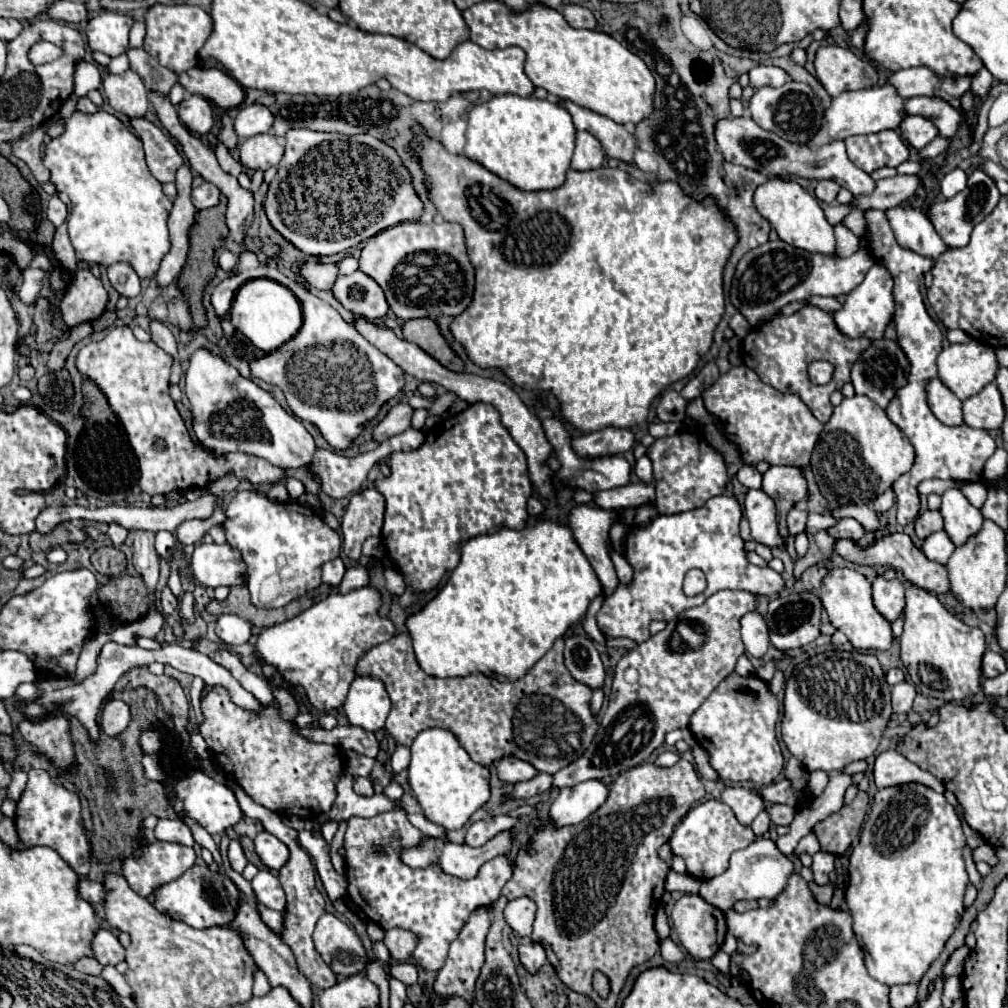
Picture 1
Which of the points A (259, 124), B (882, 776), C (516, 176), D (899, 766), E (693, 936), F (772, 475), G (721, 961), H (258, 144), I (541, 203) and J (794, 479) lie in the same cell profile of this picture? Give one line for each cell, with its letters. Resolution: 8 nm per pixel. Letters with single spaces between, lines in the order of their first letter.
A
B D
C
E
F J
G
H
I

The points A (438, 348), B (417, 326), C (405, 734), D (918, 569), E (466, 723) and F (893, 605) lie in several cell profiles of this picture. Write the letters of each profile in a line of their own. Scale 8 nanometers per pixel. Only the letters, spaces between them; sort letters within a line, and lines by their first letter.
A B
C E
D
F

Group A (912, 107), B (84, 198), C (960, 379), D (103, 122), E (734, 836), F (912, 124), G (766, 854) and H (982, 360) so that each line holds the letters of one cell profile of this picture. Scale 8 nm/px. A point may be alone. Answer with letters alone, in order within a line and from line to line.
A
B D
C H
E
F
G

